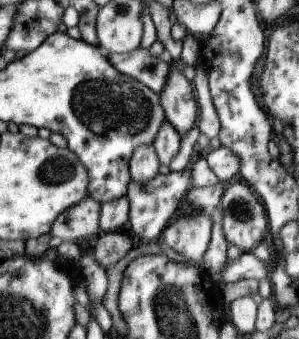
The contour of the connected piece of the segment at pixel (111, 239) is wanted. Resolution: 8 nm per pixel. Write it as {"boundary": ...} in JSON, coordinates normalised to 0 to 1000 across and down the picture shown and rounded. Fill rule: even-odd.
{"boundary":[[[401,678],[381,687],[338,684],[311,755],[331,785],[358,794],[408,767],[452,720],[445,696],[421,693]]]}

